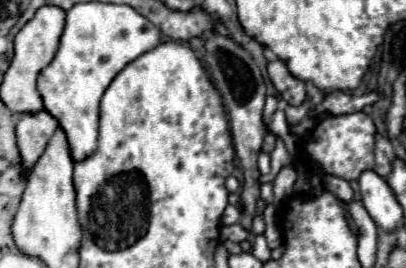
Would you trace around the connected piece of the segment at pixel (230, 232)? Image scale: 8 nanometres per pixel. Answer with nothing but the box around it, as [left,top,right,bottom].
[220,223,248,243]

